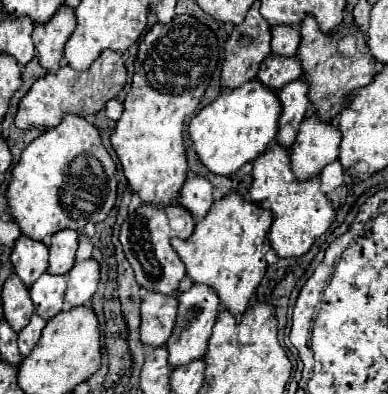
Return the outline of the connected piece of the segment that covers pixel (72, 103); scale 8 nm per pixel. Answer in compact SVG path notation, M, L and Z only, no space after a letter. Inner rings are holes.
M102 51L100 57L92 63L88 71L74 71L72 67L62 67L56 73L50 73L38 79L32 89L22 97L16 113L16 127L20 129L52 129L56 127L66 113L90 117L104 109L106 101L114 99L126 83L124 59L116 51Z

